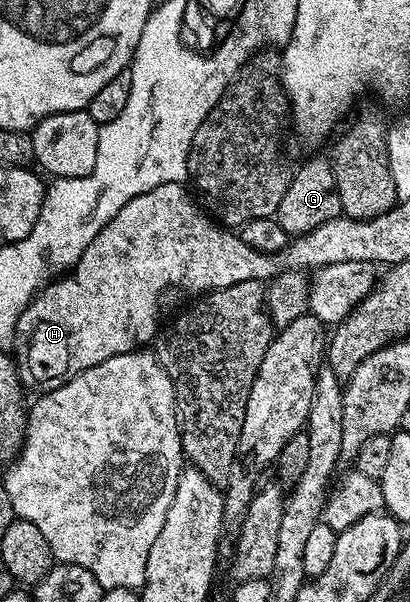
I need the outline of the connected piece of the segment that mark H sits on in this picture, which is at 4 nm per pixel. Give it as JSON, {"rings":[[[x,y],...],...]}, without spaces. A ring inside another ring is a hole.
{"rings":[[[176,181],[164,183],[124,203],[124,207],[120,207],[114,218],[99,231],[96,239],[88,243],[72,272],[51,284],[26,306],[18,317],[17,364],[26,375],[34,369],[66,369],[72,378],[116,355],[149,346],[160,332],[158,324],[162,321],[162,309],[174,309],[181,301],[189,302],[211,290],[230,287],[245,280],[269,282],[279,269],[277,256],[258,253],[248,247],[237,232],[207,216],[185,184]]]}

